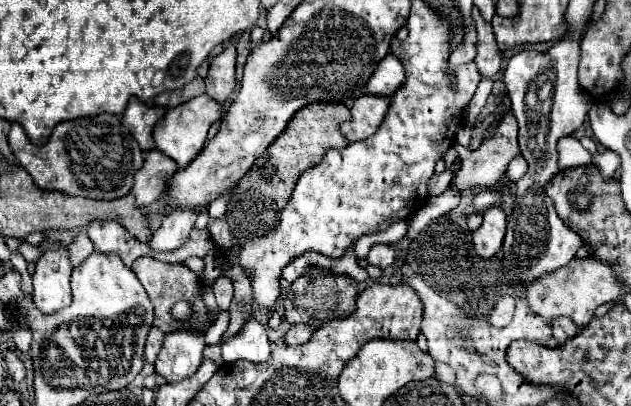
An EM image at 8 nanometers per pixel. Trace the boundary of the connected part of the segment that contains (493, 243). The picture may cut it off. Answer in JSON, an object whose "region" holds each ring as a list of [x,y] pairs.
{"region":[[[489,207],[483,213],[483,223],[473,231],[473,247],[481,259],[491,259],[499,253],[505,237],[507,215],[501,207]]]}

